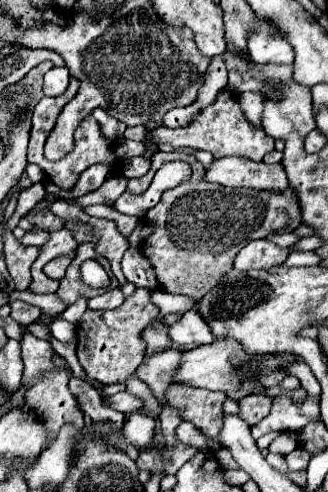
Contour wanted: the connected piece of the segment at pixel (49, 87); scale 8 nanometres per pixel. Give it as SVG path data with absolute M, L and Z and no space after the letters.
M53 67L45 75L45 95L57 97L63 95L69 85L69 69L67 67Z

